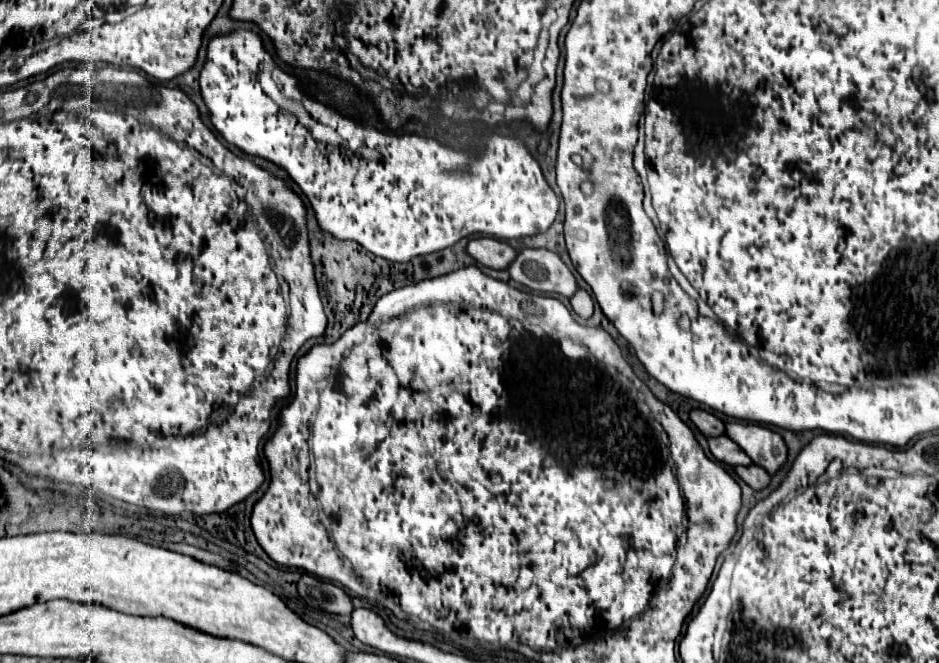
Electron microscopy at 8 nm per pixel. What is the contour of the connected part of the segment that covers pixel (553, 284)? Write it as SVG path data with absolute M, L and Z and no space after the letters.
M525 248L507 268L511 278L535 292L555 292L571 298L577 282L559 254L545 248Z

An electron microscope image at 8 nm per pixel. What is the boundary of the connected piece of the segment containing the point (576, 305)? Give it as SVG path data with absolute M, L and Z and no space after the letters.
M579 290L573 298L571 298L571 306L573 310L581 316L581 318L591 318L593 316L593 298L585 292L585 290Z

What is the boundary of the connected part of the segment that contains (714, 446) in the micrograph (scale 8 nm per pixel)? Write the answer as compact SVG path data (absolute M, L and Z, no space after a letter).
M729 436L709 438L709 450L719 462L725 462L731 466L751 466L753 464L753 460Z

